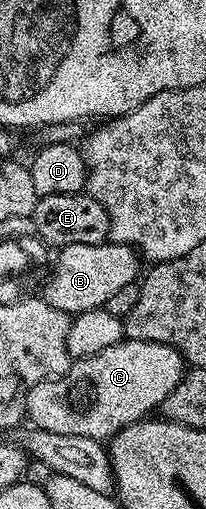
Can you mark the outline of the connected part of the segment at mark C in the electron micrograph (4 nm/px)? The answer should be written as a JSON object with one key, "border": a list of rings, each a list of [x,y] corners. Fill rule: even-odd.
{"border":[[[122,338],[115,346],[107,346],[107,350],[99,350],[99,354],[91,358],[73,360],[63,375],[36,384],[25,397],[27,420],[32,427],[42,428],[51,434],[83,435],[84,438],[105,442],[136,420],[144,420],[156,413],[167,394],[179,386],[186,371],[187,365],[179,350],[159,342]]]}

